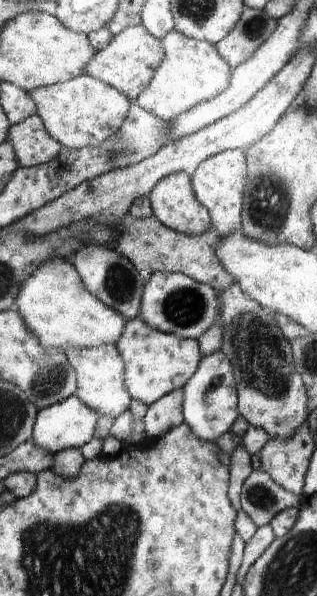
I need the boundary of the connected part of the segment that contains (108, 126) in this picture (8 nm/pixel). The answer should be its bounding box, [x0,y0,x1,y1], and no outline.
[30,74,131,150]

